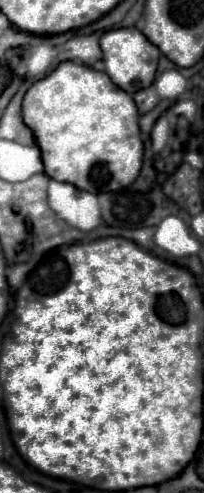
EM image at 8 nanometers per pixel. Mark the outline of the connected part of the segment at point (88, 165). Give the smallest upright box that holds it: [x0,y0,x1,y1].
[22,62,144,194]

